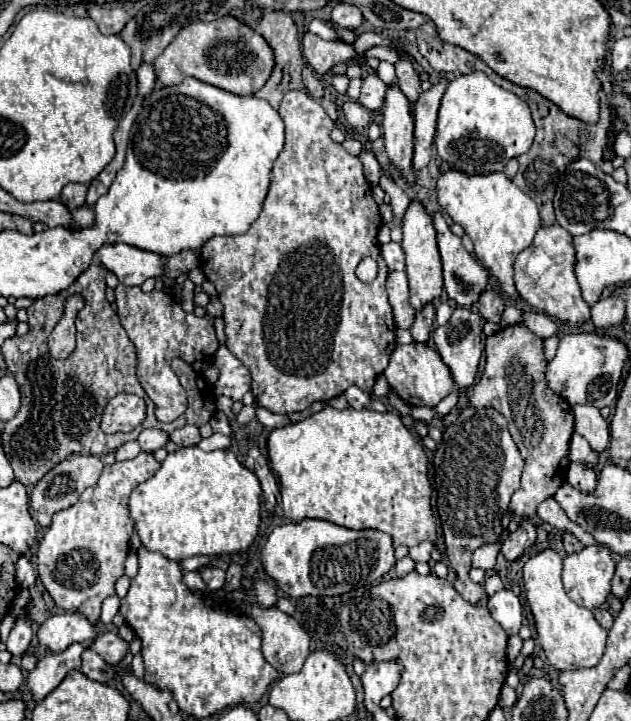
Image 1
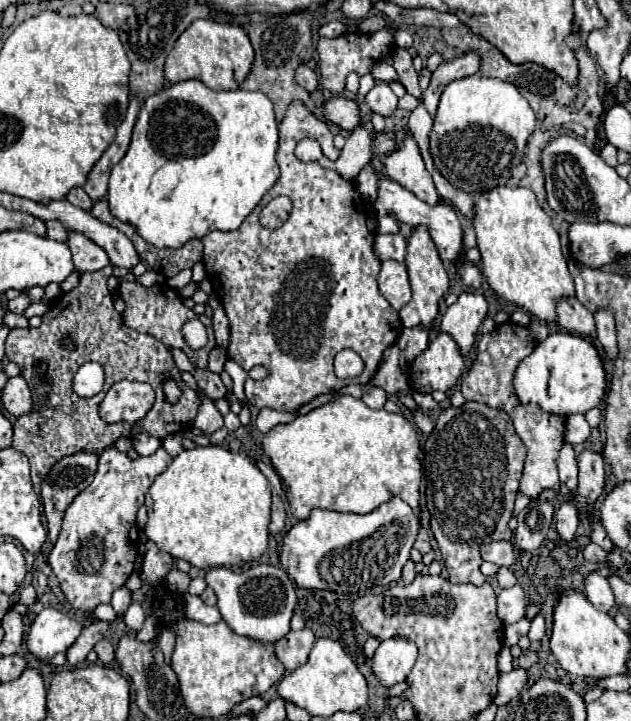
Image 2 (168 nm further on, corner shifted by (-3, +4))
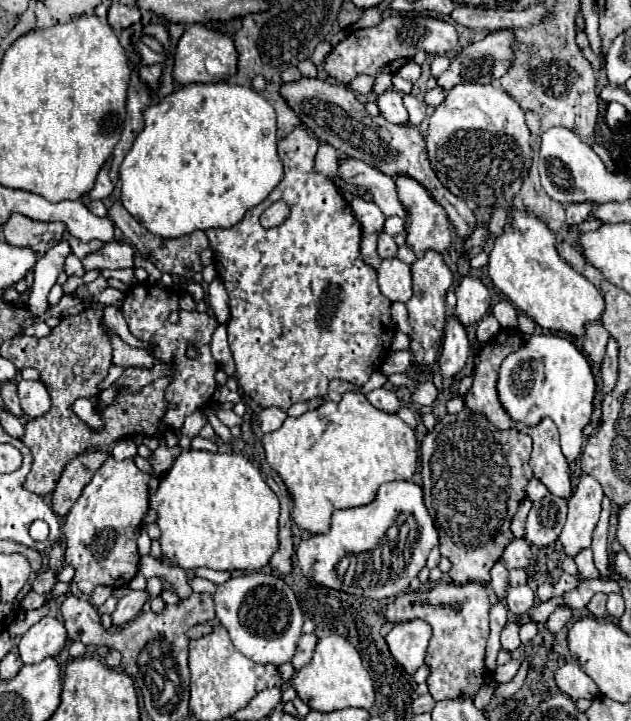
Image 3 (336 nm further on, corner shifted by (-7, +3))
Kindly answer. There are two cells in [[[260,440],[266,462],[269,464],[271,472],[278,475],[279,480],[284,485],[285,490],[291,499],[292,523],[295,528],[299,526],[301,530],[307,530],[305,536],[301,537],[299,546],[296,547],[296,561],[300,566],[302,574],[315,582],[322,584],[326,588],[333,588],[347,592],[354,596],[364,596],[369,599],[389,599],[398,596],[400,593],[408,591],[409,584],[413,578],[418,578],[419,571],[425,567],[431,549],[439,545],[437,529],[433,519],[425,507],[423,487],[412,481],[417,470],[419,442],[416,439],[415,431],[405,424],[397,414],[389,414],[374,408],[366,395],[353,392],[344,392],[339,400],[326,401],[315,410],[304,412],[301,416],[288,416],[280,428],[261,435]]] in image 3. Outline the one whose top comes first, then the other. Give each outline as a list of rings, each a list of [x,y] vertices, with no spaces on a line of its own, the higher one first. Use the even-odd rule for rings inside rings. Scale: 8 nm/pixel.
[[[344,392],[339,400],[326,401],[301,416],[288,416],[280,428],[261,435],[260,440],[268,467],[278,475],[290,495],[293,526],[307,530],[307,535],[329,532],[334,510],[370,504],[382,484],[392,480],[412,480],[419,460],[419,442],[415,431],[397,414],[374,408],[366,395],[353,392]]]
[[[392,480],[382,484],[377,489],[377,495],[370,502],[370,504],[365,504],[365,506],[357,506],[356,508],[346,508],[334,510],[331,517],[331,527],[329,532],[325,534],[314,534],[305,535],[301,537],[300,544],[296,547],[296,561],[298,566],[300,566],[302,574],[315,582],[316,584],[322,584],[326,588],[333,588],[333,590],[339,590],[347,592],[354,596],[364,596],[364,598],[369,599],[389,599],[390,597],[398,596],[400,593],[408,591],[409,584],[413,578],[418,578],[419,571],[425,567],[425,561],[428,559],[431,549],[439,545],[437,529],[434,526],[433,519],[425,507],[424,492],[423,487],[419,486],[412,480]]]

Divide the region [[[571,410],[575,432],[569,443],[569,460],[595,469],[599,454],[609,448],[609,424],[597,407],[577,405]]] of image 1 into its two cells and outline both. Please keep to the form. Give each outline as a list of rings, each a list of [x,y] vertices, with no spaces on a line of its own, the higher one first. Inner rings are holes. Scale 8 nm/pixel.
[[[571,406],[574,415],[574,431],[580,435],[584,443],[592,446],[597,454],[609,448],[609,424],[597,407]]]
[[[576,432],[572,435],[569,443],[568,457],[571,464],[580,463],[591,469],[595,469],[599,461],[599,454],[596,450],[593,450],[589,444],[584,443],[583,438]]]

